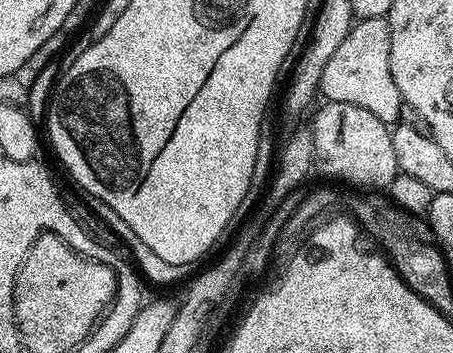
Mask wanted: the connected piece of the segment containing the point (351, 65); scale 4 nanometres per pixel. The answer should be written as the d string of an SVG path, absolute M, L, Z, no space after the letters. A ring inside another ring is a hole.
M364 18L355 21L353 28L344 39L344 44L336 48L332 60L324 67L320 94L327 102L347 102L356 104L356 108L368 108L387 124L397 123L400 108L404 104L392 80L390 67L390 24L386 18Z

